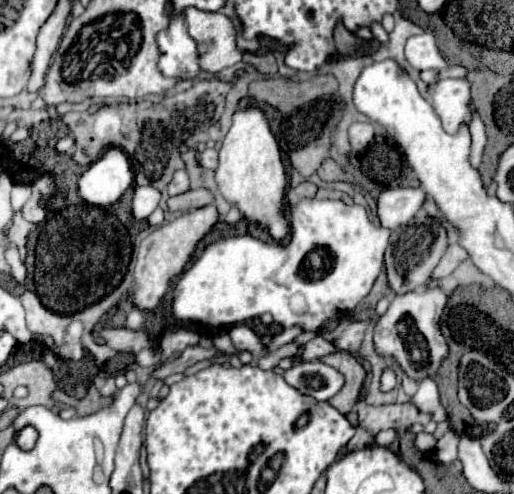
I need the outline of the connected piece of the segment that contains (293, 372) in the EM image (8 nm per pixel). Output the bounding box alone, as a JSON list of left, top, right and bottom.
[285,360,343,400]

